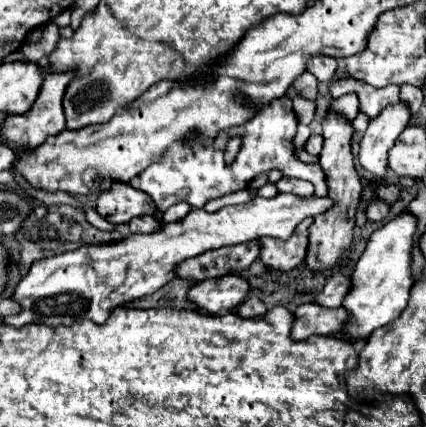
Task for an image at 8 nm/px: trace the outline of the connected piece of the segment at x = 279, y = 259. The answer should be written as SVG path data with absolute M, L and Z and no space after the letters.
M314 219L302 221L296 227L296 233L286 239L272 239L272 237L264 237L262 241L262 253L260 259L266 267L278 269L278 271L290 271L296 265L300 265L306 257L306 249L308 249L308 227L312 225Z

